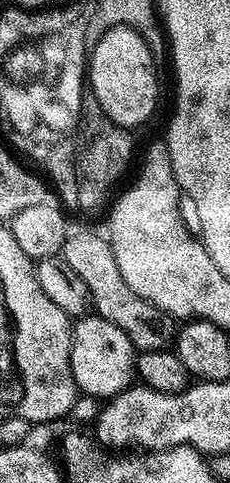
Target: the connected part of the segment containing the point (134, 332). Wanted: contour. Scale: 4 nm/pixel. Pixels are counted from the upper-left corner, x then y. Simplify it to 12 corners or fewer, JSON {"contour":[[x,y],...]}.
{"contour":[[67,230],[61,259],[135,352],[165,351],[176,320],[124,281],[105,234]]}

